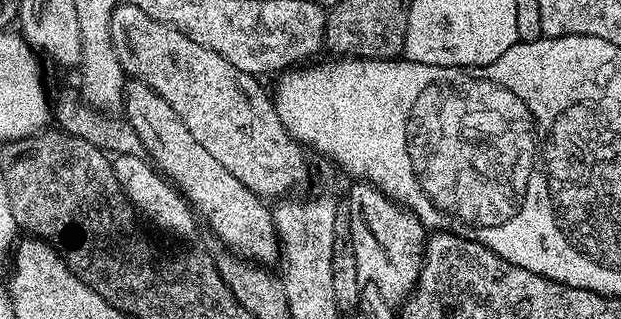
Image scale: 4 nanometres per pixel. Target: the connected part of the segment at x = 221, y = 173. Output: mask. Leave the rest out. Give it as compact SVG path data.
M131 81L123 92L122 110L129 125L137 129L137 137L145 141L147 154L157 164L158 170L198 212L202 222L204 219L211 226L212 233L223 242L224 248L260 265L271 265L274 259L276 262L280 258L279 234L272 208L266 207L260 196L241 185L241 181L237 181L221 161L216 161L193 138L193 133L185 129L185 121L173 113L172 107L162 97L157 97L149 85Z

